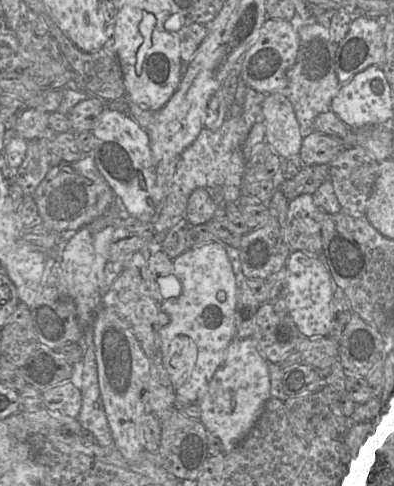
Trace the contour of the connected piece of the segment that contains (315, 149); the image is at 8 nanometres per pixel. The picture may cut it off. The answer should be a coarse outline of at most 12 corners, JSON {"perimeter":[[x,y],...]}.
{"perimeter":[[326,134],[303,138],[305,166],[330,164],[345,148]]}

